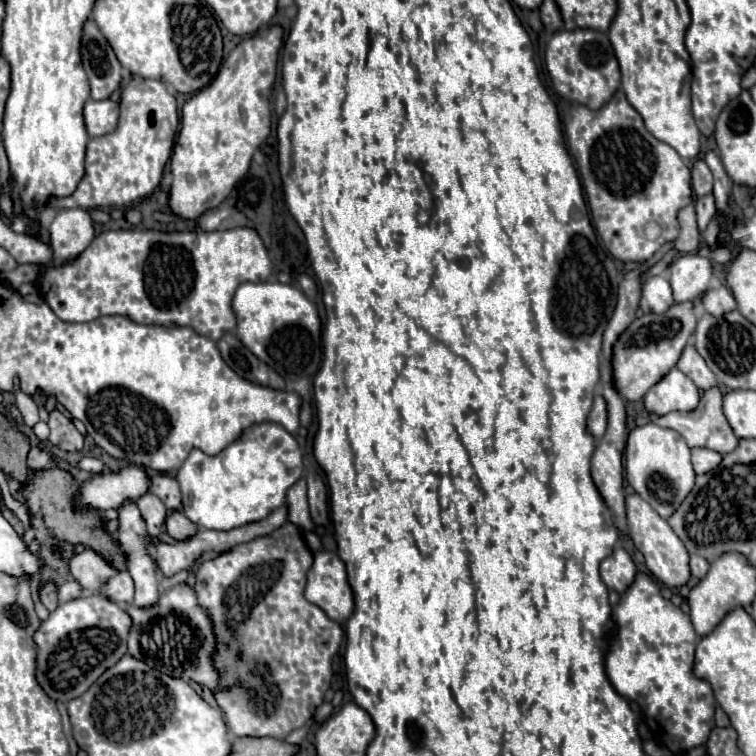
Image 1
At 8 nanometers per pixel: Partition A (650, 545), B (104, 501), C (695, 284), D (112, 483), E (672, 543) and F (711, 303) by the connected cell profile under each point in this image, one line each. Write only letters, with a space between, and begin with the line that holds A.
A E
B D
C
F

